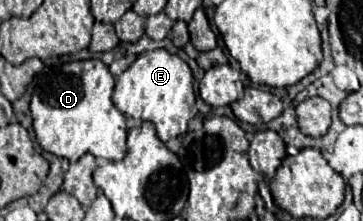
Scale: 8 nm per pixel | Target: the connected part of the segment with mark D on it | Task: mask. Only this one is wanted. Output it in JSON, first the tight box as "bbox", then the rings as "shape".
{"bbox":[30,60,127,162],"shape":[[[79,60],[61,66],[47,66],[45,72],[39,74],[39,82],[30,101],[33,128],[41,148],[59,158],[67,158],[71,162],[77,162],[87,152],[105,160],[123,160],[127,152],[125,146],[127,126],[125,126],[125,116],[111,102],[113,86],[115,86],[115,78],[111,76],[109,68],[101,60]]]}

